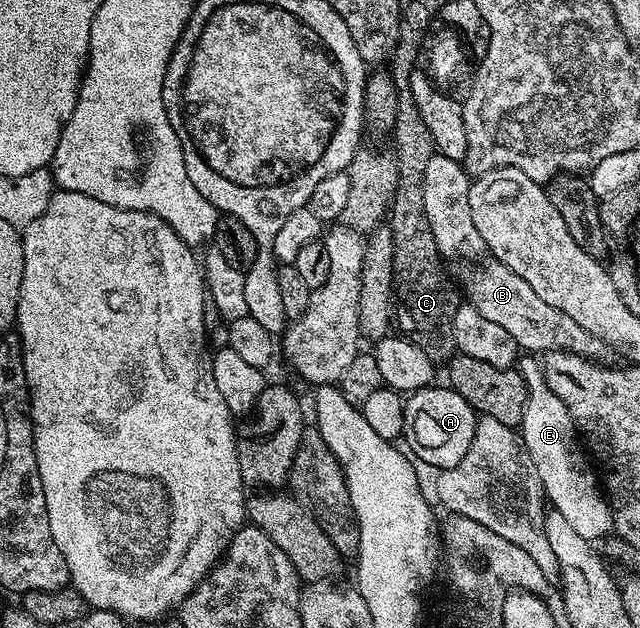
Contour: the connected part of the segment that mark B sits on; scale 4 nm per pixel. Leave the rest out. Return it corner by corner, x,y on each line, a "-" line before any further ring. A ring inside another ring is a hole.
494,259
486,260
487,263
466,273
463,281
463,290
466,300
481,311
485,319
500,324
512,335
518,343
520,350
527,353
544,353
553,350
565,350
567,352
581,354
590,360
600,360
609,353
603,341
597,339
589,331
578,326
569,315
558,311
541,299
541,295
517,275
509,267
505,267

